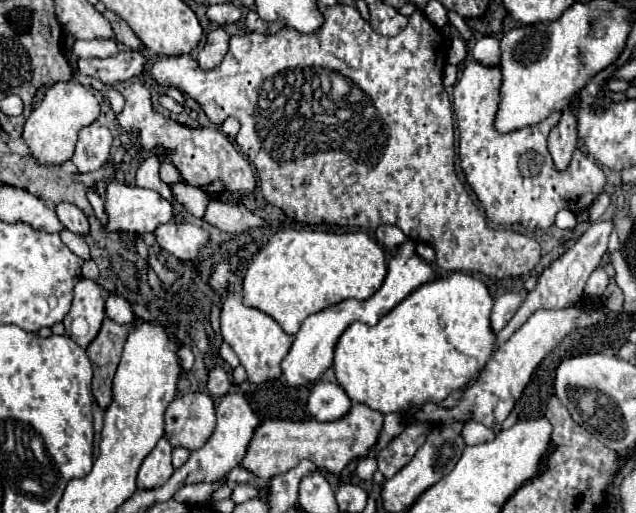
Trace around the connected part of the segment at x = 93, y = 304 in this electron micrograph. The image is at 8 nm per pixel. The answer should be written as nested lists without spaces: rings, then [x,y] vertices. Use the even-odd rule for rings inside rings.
[[[81,279],[75,285],[75,297],[73,297],[73,305],[71,311],[67,313],[67,317],[63,319],[67,335],[79,345],[79,347],[87,347],[99,333],[101,321],[105,317],[105,299],[101,295],[101,287],[91,281],[91,279]],[[75,317],[83,317],[89,323],[89,331],[83,337],[77,337],[71,333],[71,321]]]

